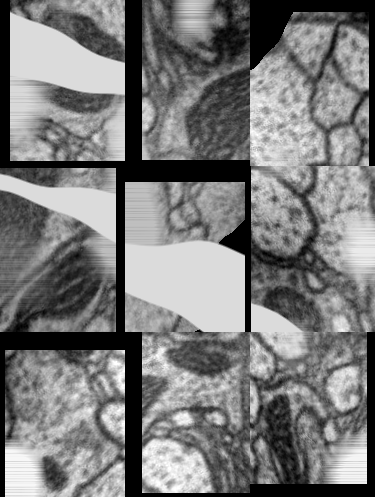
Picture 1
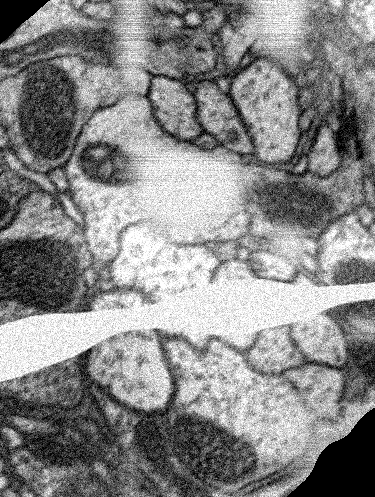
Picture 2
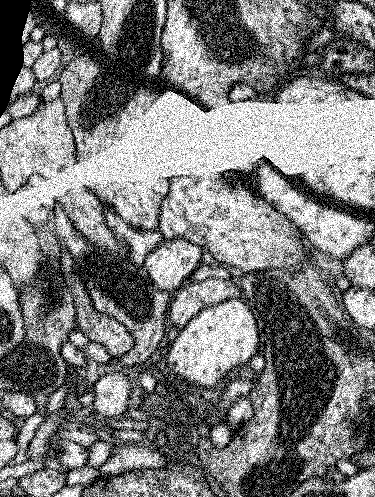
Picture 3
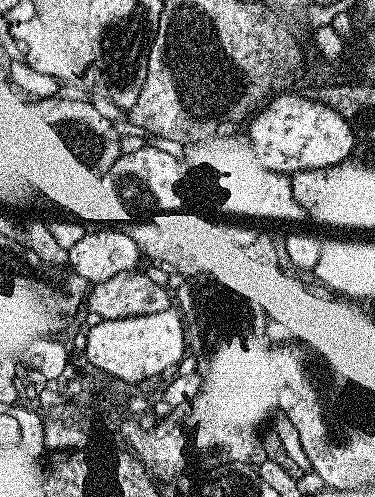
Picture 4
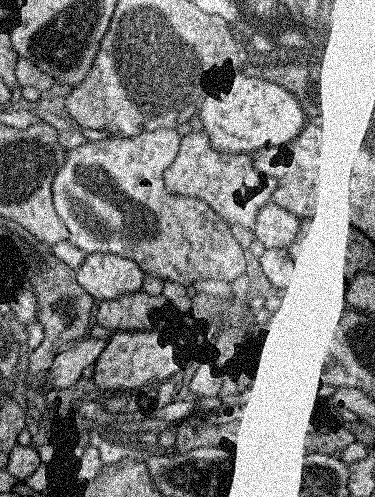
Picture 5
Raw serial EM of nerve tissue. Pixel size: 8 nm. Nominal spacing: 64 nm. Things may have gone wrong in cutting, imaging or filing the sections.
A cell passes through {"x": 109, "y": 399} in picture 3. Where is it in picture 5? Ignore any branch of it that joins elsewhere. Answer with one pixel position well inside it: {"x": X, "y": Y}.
{"x": 67, "y": 369}

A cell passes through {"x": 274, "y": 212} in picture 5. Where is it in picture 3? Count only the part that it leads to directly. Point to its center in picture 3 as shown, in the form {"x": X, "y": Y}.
{"x": 364, "y": 269}

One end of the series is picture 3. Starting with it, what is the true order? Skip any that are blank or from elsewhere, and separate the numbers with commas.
3, 1, 4, 2, 5

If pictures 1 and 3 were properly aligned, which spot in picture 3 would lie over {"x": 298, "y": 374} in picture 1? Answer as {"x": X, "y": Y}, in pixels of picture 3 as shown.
{"x": 155, "y": 350}

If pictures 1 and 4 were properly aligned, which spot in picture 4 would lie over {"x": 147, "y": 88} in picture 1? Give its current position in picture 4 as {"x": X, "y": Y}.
{"x": 319, "y": 272}

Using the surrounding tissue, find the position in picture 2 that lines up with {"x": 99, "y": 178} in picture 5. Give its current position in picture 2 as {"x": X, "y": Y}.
{"x": 98, "y": 166}

